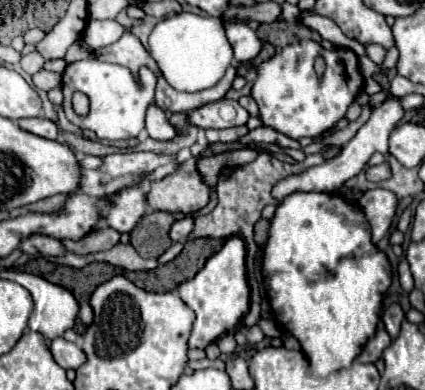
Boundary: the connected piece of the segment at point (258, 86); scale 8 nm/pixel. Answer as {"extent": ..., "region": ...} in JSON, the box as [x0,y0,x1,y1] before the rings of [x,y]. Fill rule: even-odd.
{"extent":[252,40,362,140],"region":[[[304,40],[286,46],[282,52],[276,52],[258,68],[258,80],[252,86],[252,98],[260,108],[264,126],[276,128],[278,132],[298,140],[304,136],[314,138],[342,120],[360,90],[362,74],[358,70],[358,58],[352,50],[324,50],[318,42]],[[318,56],[322,56],[326,62],[326,72],[322,78],[318,78],[314,72],[314,60]]]}

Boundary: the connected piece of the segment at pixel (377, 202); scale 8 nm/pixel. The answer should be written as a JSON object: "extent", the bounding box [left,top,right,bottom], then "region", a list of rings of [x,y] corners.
{"extent":[358,190,398,244],"region":[[[368,190],[364,196],[358,200],[358,206],[364,210],[370,228],[372,228],[372,242],[378,244],[380,238],[388,232],[392,218],[398,208],[398,196],[390,190]]]}

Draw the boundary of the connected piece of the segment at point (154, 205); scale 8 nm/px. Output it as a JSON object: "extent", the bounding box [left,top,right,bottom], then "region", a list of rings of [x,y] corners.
{"extent":[148,158,210,214],"region":[[[194,158],[180,164],[178,172],[152,184],[148,192],[148,206],[152,210],[190,214],[210,202],[210,186],[196,168]]]}

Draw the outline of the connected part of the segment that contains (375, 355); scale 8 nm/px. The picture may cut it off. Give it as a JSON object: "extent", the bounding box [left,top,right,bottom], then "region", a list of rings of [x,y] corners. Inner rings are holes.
{"extent":[358,324,392,362],"region":[[[380,324],[378,330],[376,330],[376,336],[366,342],[362,354],[358,356],[358,362],[376,362],[376,360],[380,360],[384,348],[388,348],[390,344],[392,344],[392,338],[388,336],[388,332],[384,330],[384,326]]]}

